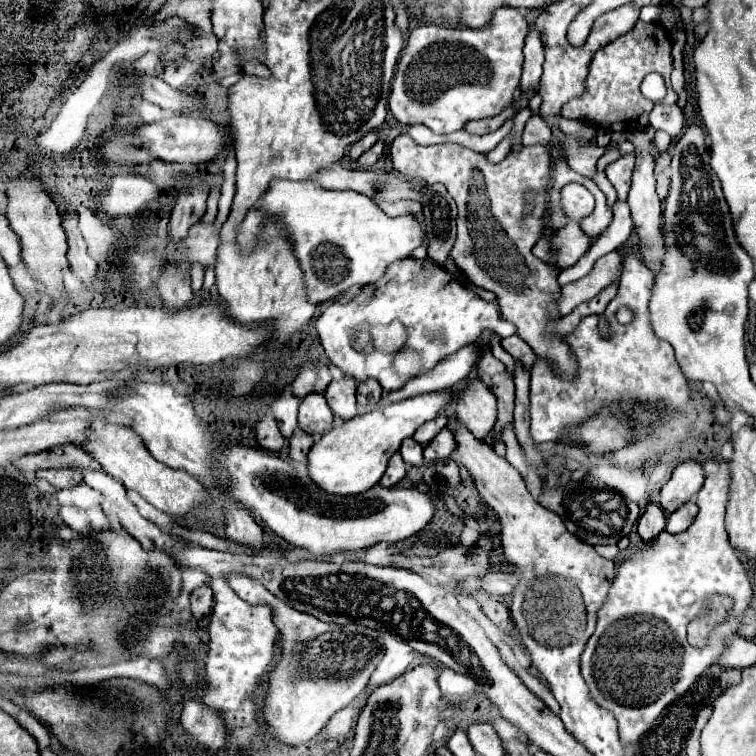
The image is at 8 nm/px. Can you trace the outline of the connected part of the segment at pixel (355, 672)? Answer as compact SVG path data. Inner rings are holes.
M229 573L231 589L247 603L267 603L273 609L275 625L283 639L283 657L269 673L269 695L265 699L265 731L273 733L279 743L301 745L315 737L327 721L349 705L369 683L371 673L383 659L385 647L375 629L355 623L323 623L313 615L293 611L281 599L273 597L257 579L243 573Z

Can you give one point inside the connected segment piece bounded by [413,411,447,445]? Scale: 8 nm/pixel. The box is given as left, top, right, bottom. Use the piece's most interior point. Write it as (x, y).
(425, 433)

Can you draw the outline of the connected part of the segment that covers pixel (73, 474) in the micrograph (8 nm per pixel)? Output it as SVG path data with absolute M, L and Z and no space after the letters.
M45 469L45 471L37 471L37 477L49 481L55 489L69 489L83 481L81 471L77 469Z

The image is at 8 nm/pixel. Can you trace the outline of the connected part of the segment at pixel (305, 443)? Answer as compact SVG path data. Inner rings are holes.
M295 429L295 433L291 435L289 439L289 457L293 461L299 461L299 463L305 463L305 457L313 445L313 437L307 435L303 429Z

